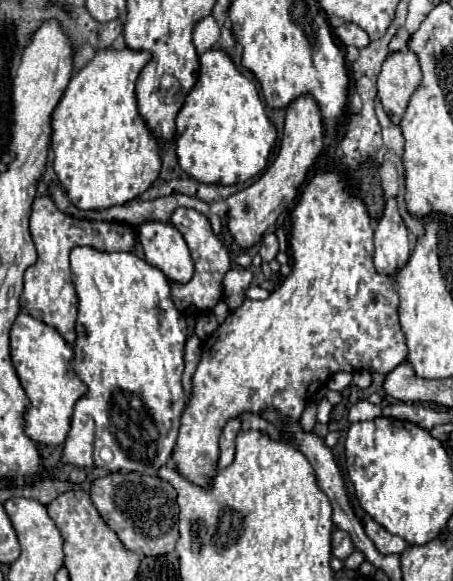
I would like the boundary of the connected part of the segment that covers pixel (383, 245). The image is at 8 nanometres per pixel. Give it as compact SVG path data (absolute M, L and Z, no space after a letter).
M389 198L383 218L375 226L375 268L379 274L393 278L409 256L409 230L399 216L395 198Z

